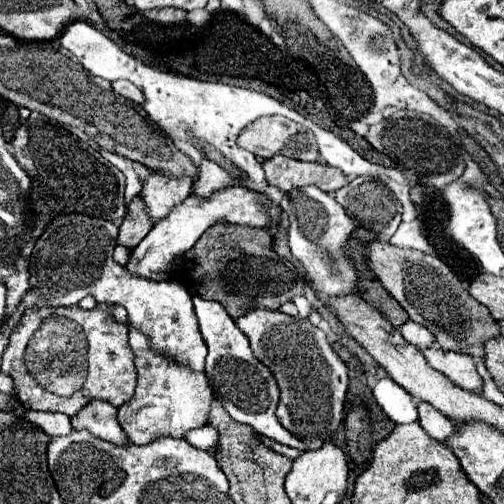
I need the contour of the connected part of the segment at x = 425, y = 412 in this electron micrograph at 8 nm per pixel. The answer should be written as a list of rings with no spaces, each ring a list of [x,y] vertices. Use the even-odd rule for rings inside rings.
[[[419,403],[419,423],[427,431],[427,435],[439,443],[445,443],[455,433],[455,423],[445,419],[441,411],[431,407],[429,403]]]

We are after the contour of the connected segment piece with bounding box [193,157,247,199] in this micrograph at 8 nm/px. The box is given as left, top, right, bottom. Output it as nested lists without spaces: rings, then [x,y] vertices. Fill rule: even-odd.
[[[203,157],[199,167],[197,167],[197,179],[193,183],[193,195],[199,199],[209,199],[213,193],[233,187],[233,185],[241,185],[247,179],[245,173],[237,175],[227,171],[225,167],[217,165],[215,161]]]

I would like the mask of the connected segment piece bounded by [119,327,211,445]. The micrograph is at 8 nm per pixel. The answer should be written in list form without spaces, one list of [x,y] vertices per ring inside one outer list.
[[[129,329],[129,345],[135,353],[137,367],[137,389],[129,403],[119,407],[119,423],[127,433],[129,441],[135,445],[145,445],[157,439],[157,435],[173,435],[185,437],[187,431],[203,427],[209,415],[211,403],[211,387],[203,373],[185,367],[185,363],[177,363],[171,357],[157,353],[145,333]]]

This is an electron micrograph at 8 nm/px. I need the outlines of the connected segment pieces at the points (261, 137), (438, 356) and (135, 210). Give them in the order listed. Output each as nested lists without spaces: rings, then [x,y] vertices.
[[[279,115],[257,119],[243,131],[237,143],[263,159],[281,153],[299,161],[319,161],[315,135],[307,127]]]
[[[425,349],[423,355],[431,367],[435,367],[443,375],[447,375],[461,389],[471,391],[471,393],[481,393],[483,379],[479,377],[475,363],[469,355],[443,351],[443,349]]]
[[[135,197],[127,207],[123,225],[119,227],[117,245],[123,245],[127,249],[137,247],[137,243],[149,233],[151,227],[153,223],[149,223],[149,215],[145,215],[145,203],[141,203],[141,197]]]

